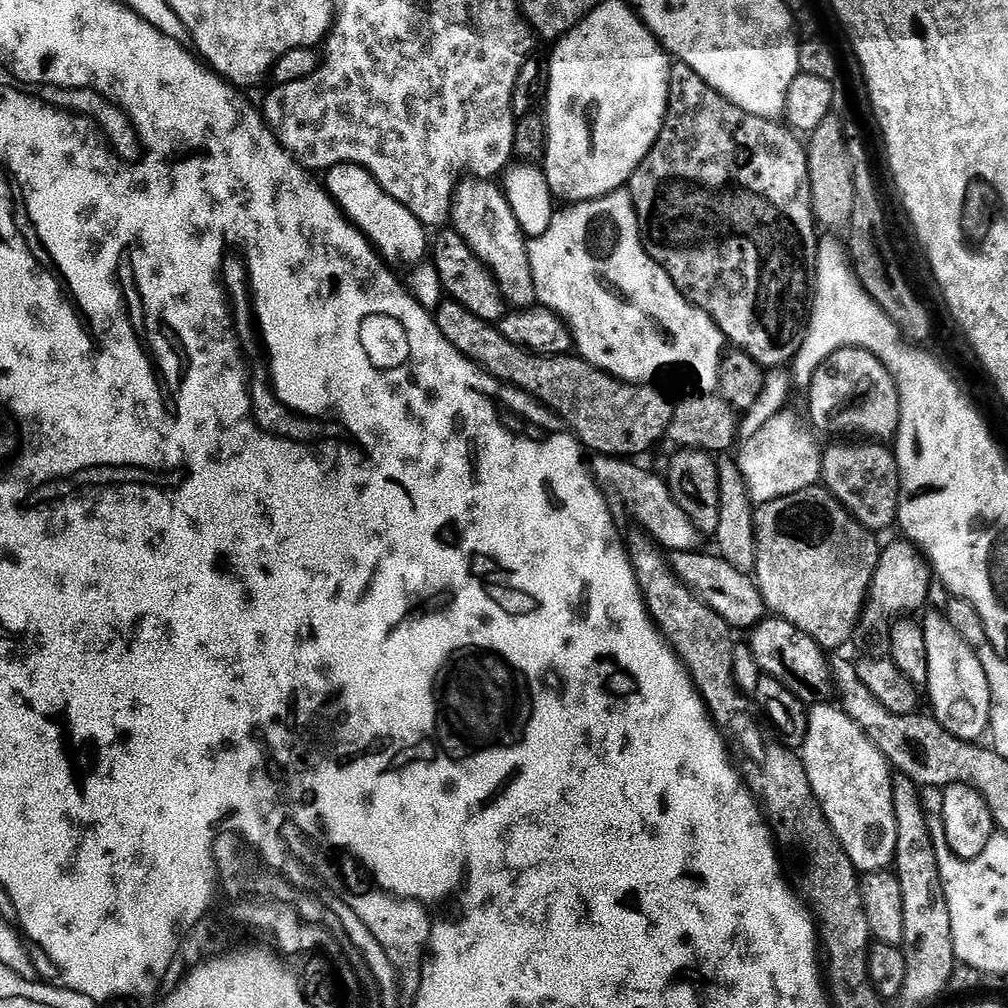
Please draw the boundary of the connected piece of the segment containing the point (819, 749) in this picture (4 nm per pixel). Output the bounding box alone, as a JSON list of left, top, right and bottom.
[802,703,898,874]

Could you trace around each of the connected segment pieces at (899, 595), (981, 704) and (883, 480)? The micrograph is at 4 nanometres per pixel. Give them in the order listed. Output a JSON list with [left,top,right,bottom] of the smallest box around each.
[[859,538,934,639],[922,611,992,742],[821,444,902,532]]

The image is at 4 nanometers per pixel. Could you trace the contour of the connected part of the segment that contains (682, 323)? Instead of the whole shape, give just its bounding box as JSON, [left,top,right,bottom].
[530,191,720,384]

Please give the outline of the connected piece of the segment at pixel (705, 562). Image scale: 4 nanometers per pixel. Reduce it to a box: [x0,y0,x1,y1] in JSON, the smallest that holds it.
[670,550,766,630]

